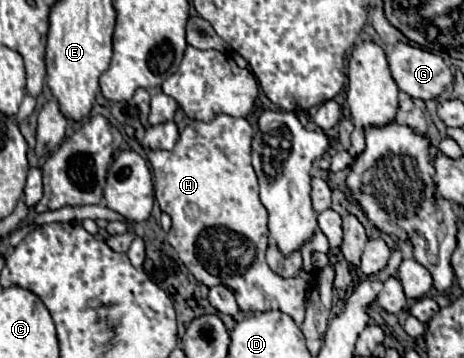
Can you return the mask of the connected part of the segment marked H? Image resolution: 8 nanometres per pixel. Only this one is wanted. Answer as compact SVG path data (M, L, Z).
M218 115L212 121L192 121L182 133L174 149L170 151L148 151L154 173L154 191L160 209L172 217L172 227L168 231L170 245L178 251L180 261L200 283L222 283L234 289L236 301L242 311L270 311L278 309L294 319L296 325L304 321L304 289L308 279L314 275L300 271L298 277L282 279L266 263L268 231L266 231L266 209L258 197L258 179L250 165L250 145L252 145L252 125L246 119L236 119L230 115Z

